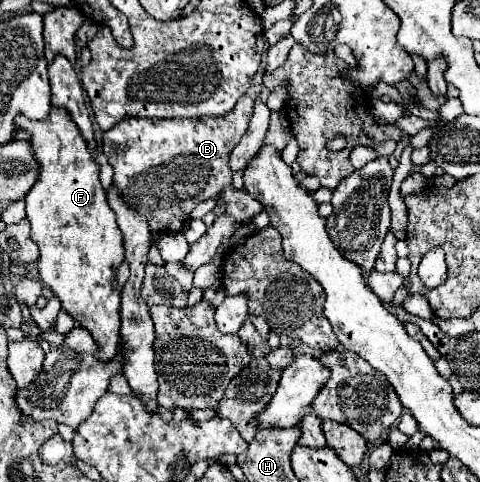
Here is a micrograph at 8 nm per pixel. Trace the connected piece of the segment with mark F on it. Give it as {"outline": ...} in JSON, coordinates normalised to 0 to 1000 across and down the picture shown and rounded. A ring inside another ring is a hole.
{"outline":[[[108,226],[108,239],[96,251],[33,247],[33,255],[63,276],[63,301],[83,338],[83,371],[54,405],[54,446],[67,463],[63,492],[83,512],[83,579],[121,616],[129,641],[196,699],[204,716],[200,745],[233,749],[250,703],[250,595],[242,587],[242,558],[258,541],[258,512],[242,450],[233,446],[221,400],[204,376],[204,342],[175,301],[175,288],[167,288],[167,272],[158,272],[158,259],[133,239],[133,230]]]}

